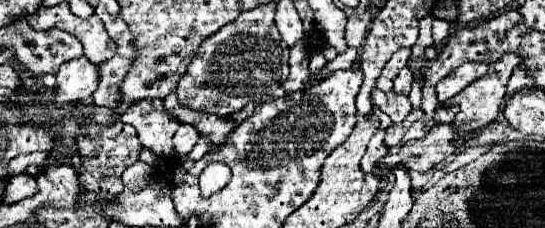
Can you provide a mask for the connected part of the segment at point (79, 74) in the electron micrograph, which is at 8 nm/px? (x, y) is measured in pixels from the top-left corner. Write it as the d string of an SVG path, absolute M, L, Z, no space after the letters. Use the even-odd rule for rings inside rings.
M78 57L60 65L56 73L54 105L70 105L88 99L96 89L96 65L86 57Z

